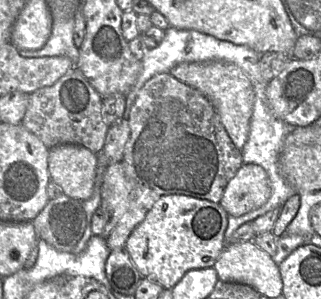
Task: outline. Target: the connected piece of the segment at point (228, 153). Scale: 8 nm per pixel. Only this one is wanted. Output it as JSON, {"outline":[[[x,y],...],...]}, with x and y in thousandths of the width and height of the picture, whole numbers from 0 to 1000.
{"outline":[[[530,241],[486,247],[445,281],[408,355],[399,408],[405,462],[380,545],[408,622],[405,686],[333,796],[343,839],[389,829],[411,773],[505,656],[561,649],[682,679],[710,612],[760,548],[754,502],[726,478],[654,334]]]}

